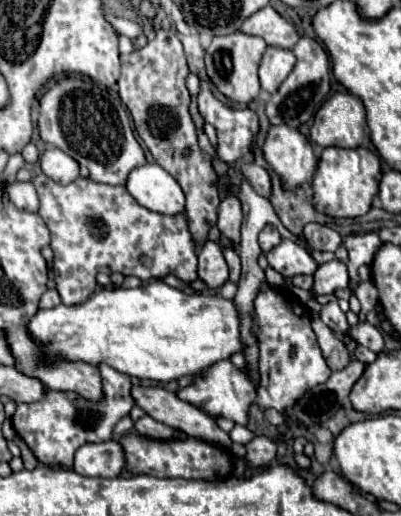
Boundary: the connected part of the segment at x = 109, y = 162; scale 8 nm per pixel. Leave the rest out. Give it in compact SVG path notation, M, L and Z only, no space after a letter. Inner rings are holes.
M64 75L38 99L40 117L38 133L48 145L54 145L88 167L90 179L108 185L124 185L128 173L144 165L144 151L134 137L126 107L120 97L108 97L108 89L96 85L92 79L78 75Z

